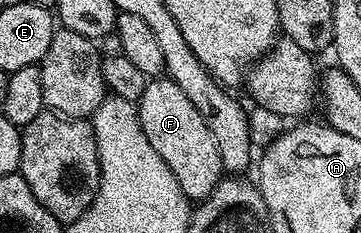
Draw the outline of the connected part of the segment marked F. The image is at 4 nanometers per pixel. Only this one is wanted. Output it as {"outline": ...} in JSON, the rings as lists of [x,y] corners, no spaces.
{"outline":[[[152,78],[147,81],[138,101],[138,111],[140,125],[150,146],[154,146],[154,150],[158,150],[162,157],[162,162],[170,166],[174,178],[178,178],[178,186],[182,186],[189,201],[204,200],[219,186],[225,171],[218,146],[214,146],[210,126],[206,126],[202,114],[198,114],[198,109],[194,107],[194,102],[190,102],[190,98],[182,94],[173,80]]]}

